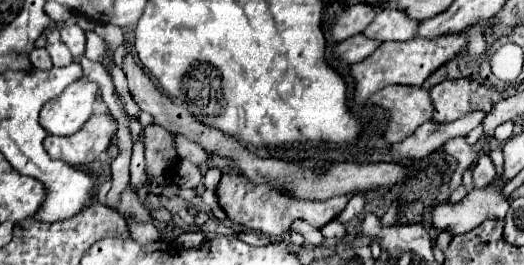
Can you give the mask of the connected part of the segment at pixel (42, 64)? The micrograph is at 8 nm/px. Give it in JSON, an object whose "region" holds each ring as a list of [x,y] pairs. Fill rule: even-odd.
{"region":[[[34,48],[30,52],[30,60],[32,60],[32,66],[38,70],[50,70],[52,68],[52,60],[50,60],[50,54],[46,52],[46,48]]]}

